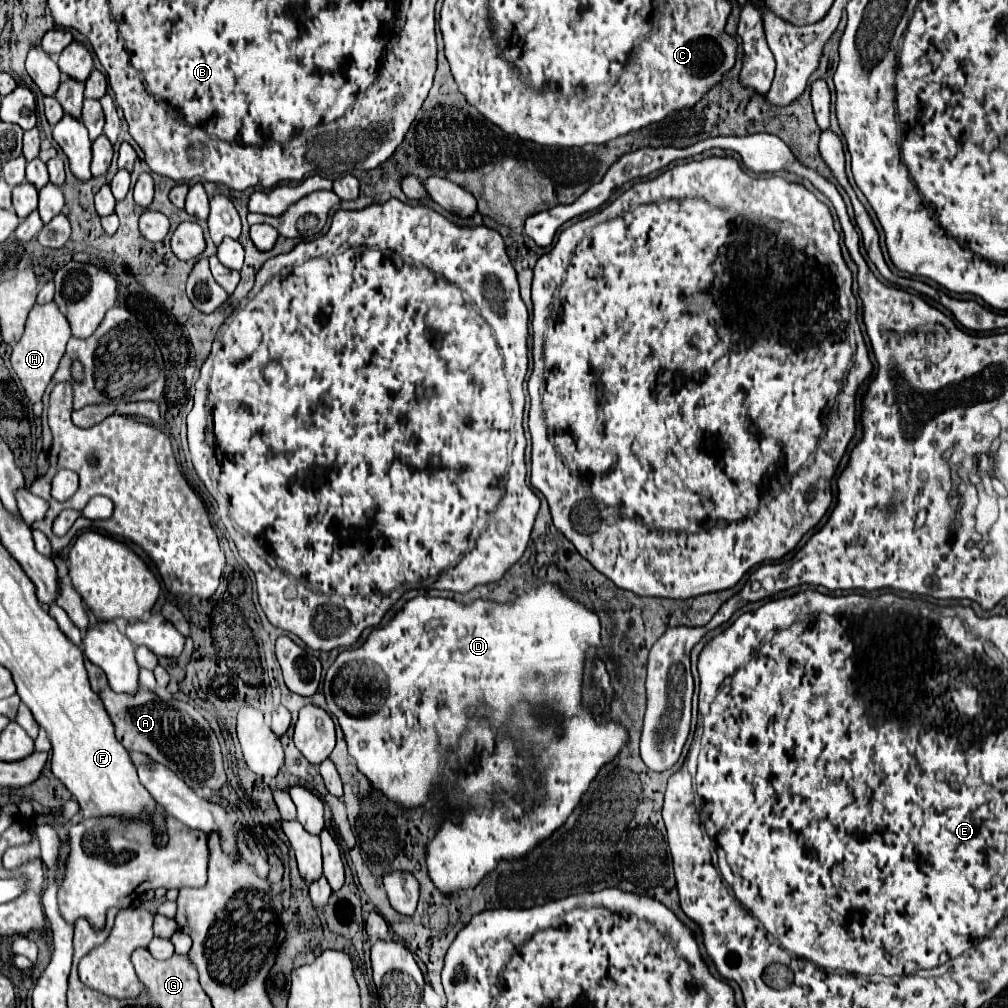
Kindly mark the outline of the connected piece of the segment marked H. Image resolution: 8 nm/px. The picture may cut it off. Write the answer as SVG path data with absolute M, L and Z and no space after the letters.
M54 302L36 304L30 310L24 336L14 344L10 362L12 362L14 372L18 374L24 390L26 390L26 396L32 402L40 402L42 400L44 390L50 384L50 380L52 380L52 376L54 376L54 372L58 368L60 358L64 356L68 338L70 338L70 322L66 320L66 316L62 316L62 312L58 310L58 306L54 306Z

